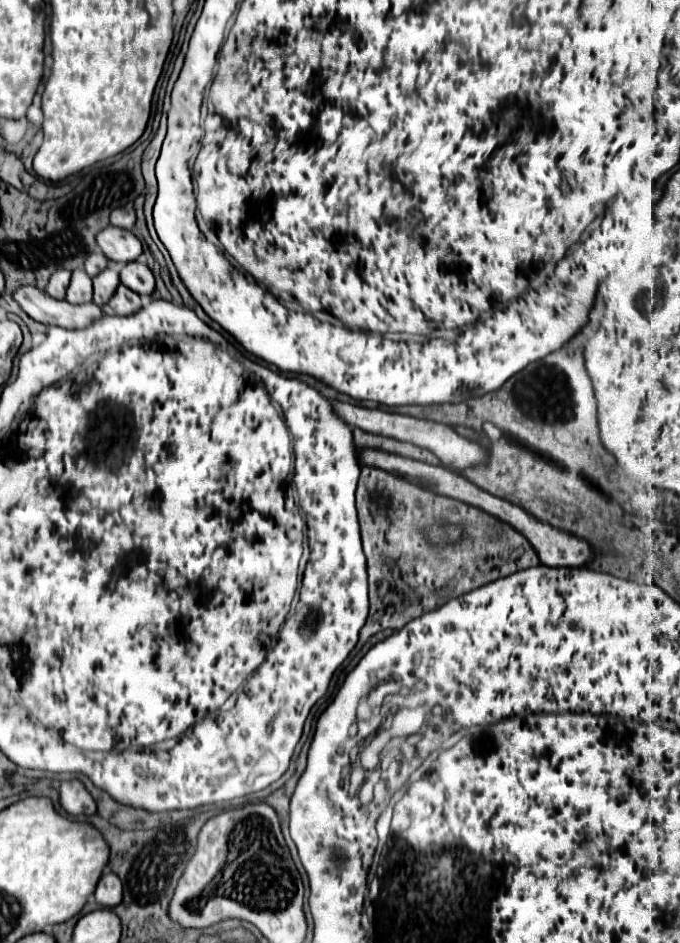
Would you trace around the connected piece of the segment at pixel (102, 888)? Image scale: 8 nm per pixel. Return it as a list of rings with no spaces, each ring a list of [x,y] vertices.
[[[111,871],[103,873],[93,895],[95,895],[95,901],[101,907],[115,907],[115,905],[119,905],[121,895],[123,895],[123,887],[121,887],[119,877],[115,877],[115,873],[111,873]]]

